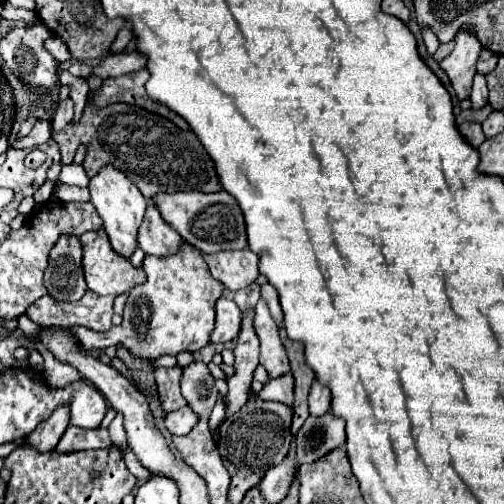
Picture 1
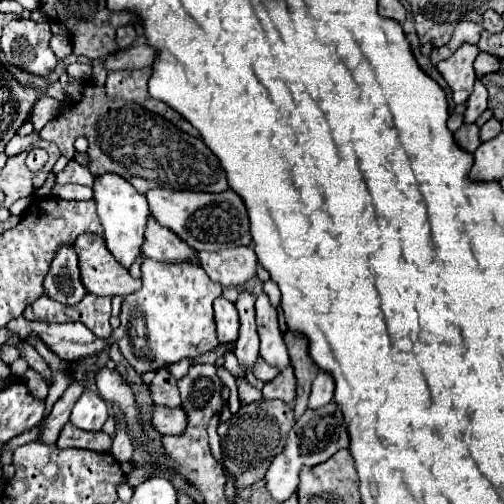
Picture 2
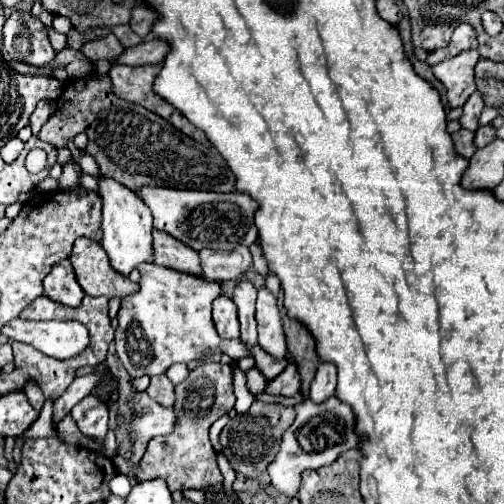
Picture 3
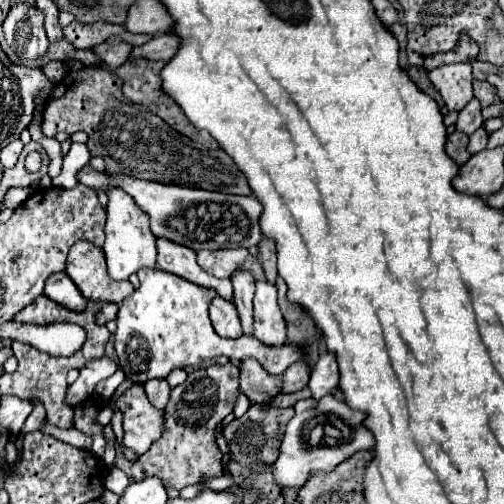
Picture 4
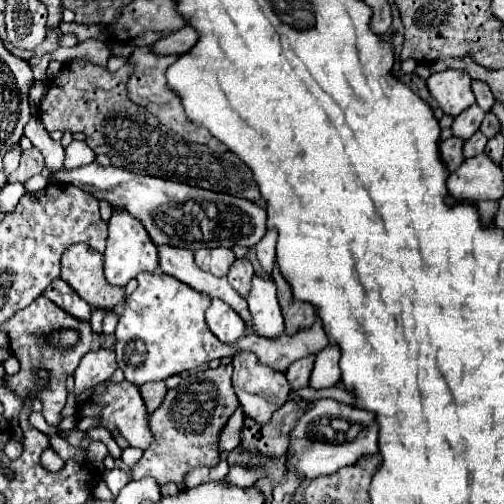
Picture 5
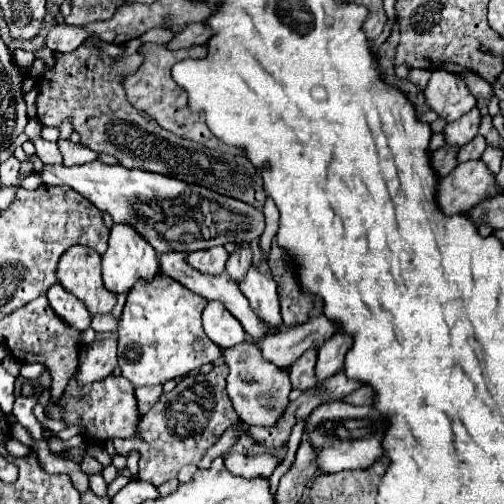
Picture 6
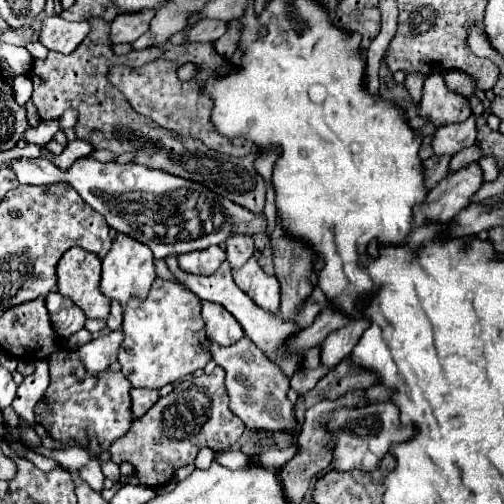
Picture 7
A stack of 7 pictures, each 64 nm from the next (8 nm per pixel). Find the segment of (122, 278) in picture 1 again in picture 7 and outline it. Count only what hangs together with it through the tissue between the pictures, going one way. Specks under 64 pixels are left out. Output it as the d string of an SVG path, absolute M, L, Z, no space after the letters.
M70 248L58 262L58 290L70 296L88 318L108 318L110 298L100 290L100 258L82 248Z

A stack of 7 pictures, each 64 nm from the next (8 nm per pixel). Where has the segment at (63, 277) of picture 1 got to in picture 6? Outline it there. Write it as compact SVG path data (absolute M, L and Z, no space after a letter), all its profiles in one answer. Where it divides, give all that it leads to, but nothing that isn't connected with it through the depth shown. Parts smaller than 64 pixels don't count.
M56 282L48 292L46 292L54 312L58 312L58 316L64 316L64 320L68 320L68 324L72 324L74 328L86 330L90 326L90 312L88 308L84 308L84 302L78 300L76 296L72 296L68 290L64 290L64 286L60 286L60 282Z

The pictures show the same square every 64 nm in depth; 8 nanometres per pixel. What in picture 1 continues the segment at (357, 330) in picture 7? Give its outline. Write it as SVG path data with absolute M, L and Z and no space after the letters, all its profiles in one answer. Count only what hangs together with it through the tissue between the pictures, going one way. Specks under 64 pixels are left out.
M314 382L312 390L310 390L308 404L310 404L310 416L324 416L330 410L330 392L328 392L328 388Z

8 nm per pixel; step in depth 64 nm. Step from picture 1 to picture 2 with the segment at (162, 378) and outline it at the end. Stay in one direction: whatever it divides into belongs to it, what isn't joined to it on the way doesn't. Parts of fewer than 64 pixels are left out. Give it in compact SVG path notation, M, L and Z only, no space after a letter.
M160 368L156 372L150 388L152 388L152 398L156 404L168 406L168 408L176 408L182 404L178 386L176 386L176 378L168 372L168 368Z

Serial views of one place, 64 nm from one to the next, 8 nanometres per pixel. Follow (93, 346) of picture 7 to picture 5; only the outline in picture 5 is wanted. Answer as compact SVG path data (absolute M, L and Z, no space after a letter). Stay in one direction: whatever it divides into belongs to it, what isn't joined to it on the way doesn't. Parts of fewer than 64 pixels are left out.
M100 348L100 352L90 352L88 356L84 356L84 360L74 372L74 378L76 378L74 396L80 396L92 386L108 380L116 368L118 368L116 356L108 348Z

